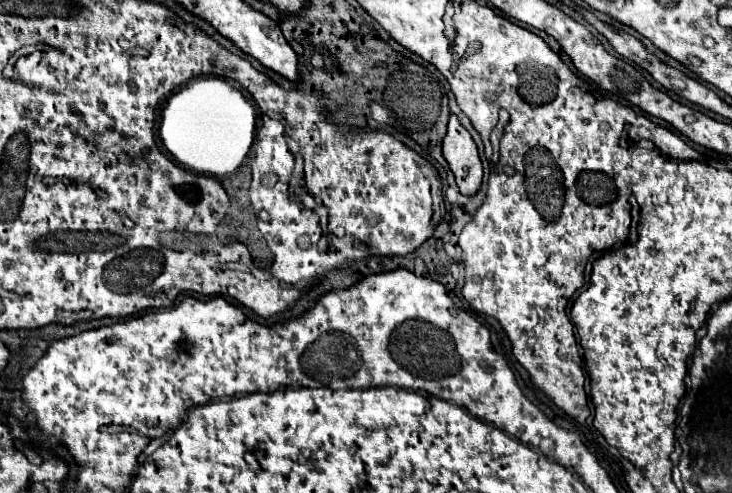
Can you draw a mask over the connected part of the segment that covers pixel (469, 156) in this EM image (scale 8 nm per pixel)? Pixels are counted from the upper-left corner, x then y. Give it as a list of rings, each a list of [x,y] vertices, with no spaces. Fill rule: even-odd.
[[[451,115],[449,119],[449,129],[443,139],[443,155],[457,179],[459,191],[463,195],[477,193],[483,179],[483,165],[475,141],[459,123],[457,115]]]

